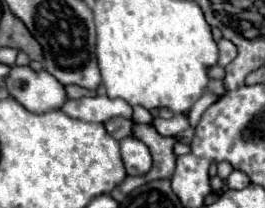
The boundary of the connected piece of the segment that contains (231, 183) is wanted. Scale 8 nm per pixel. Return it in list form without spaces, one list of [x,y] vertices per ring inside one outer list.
[[[233,171],[229,177],[227,177],[227,187],[229,189],[243,189],[249,185],[249,177],[243,173],[243,171]]]

